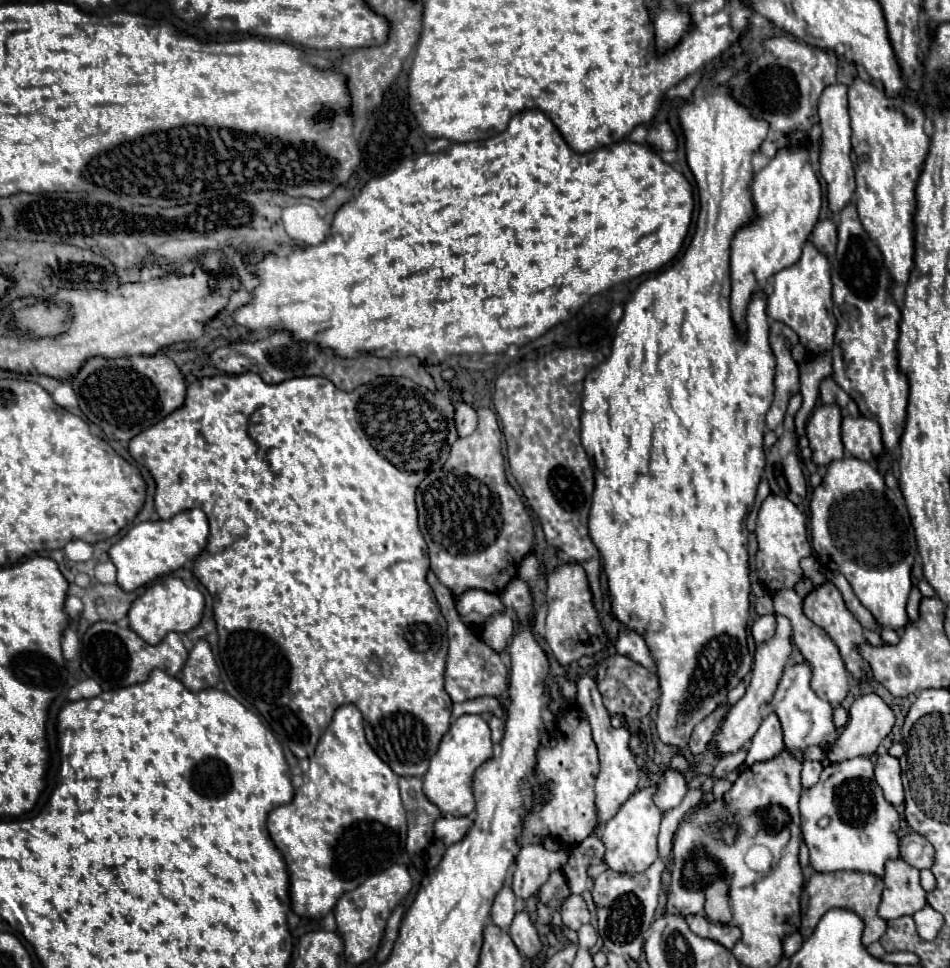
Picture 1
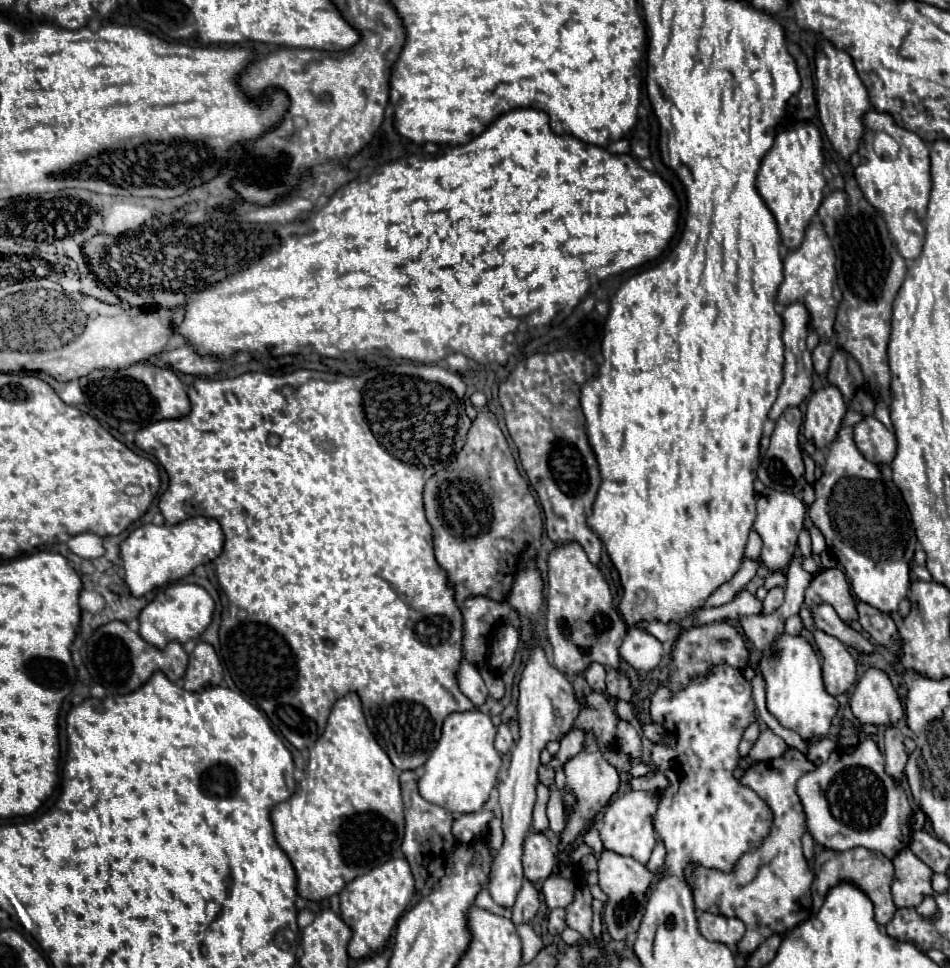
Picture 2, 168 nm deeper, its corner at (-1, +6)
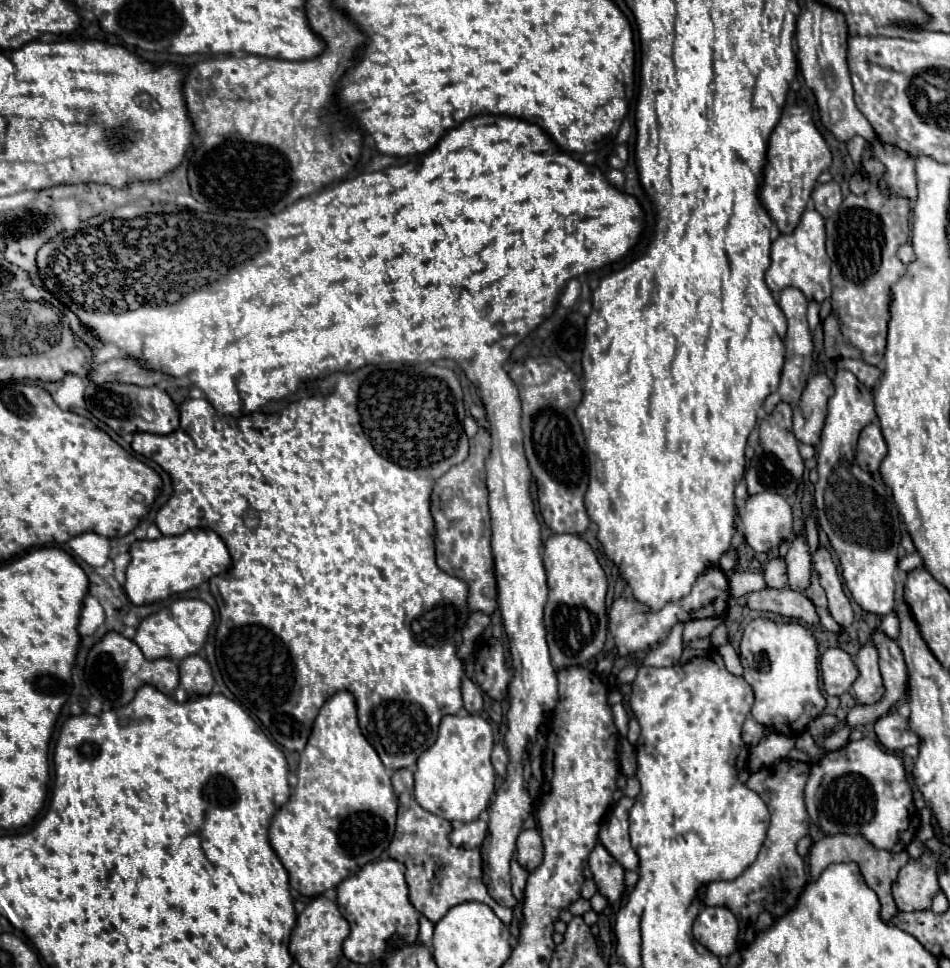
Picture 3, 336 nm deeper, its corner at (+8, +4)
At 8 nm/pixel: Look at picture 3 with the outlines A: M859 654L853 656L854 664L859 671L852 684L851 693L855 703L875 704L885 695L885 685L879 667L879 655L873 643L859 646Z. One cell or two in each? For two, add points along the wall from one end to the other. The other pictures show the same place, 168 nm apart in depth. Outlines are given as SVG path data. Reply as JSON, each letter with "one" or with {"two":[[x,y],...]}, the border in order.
{"A":"one"}

